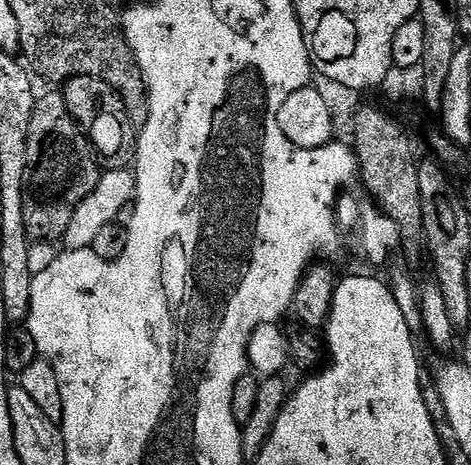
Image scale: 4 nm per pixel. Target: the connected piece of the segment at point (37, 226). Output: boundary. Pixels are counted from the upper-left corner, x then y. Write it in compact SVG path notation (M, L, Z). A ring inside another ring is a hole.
M63 93L40 94L32 118L27 121L28 151L24 165L24 227L32 240L56 240L70 228L74 208L94 192L102 173L84 131L76 125L66 108Z

